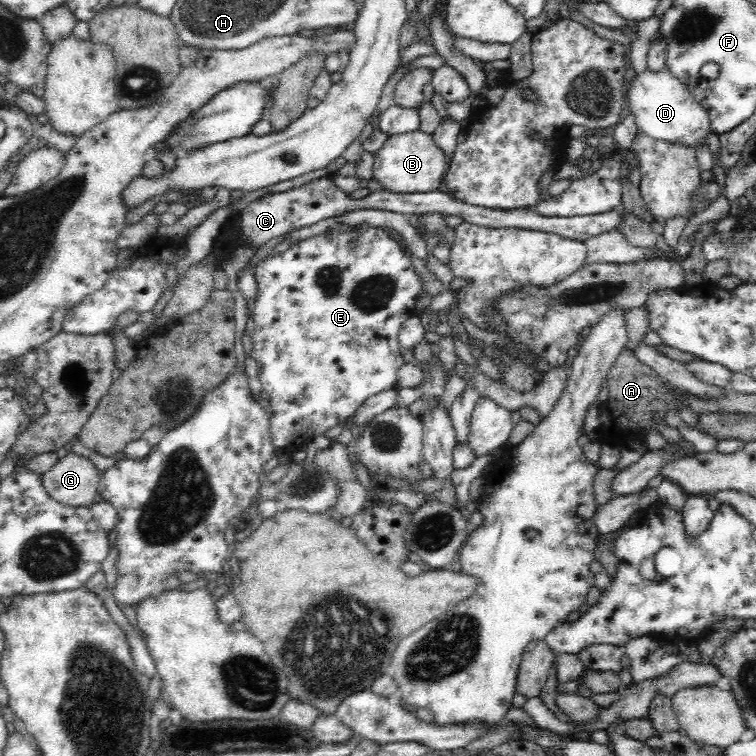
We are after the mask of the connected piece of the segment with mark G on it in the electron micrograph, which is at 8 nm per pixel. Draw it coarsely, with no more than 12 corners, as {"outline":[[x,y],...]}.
{"outline":[[68,452],[40,475],[52,500],[89,506],[100,474]]}

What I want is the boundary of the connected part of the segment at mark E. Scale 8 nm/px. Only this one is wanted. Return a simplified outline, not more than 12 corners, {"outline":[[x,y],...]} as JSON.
{"outline":[[385,229],[254,270],[276,452],[397,384],[422,292]]}

